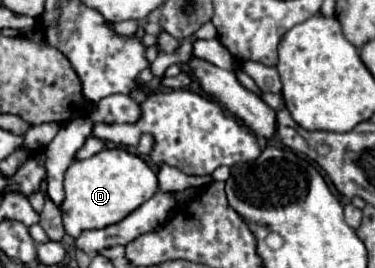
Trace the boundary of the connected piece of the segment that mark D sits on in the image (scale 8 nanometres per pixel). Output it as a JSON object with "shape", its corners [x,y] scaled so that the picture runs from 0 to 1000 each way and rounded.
{"shape":[[[277,552],[229,597],[203,597],[176,634],[171,716],[176,746],[160,769],[171,851],[176,873],[208,888],[224,858],[261,858],[331,821],[421,716],[421,664],[373,582],[331,552]]]}

